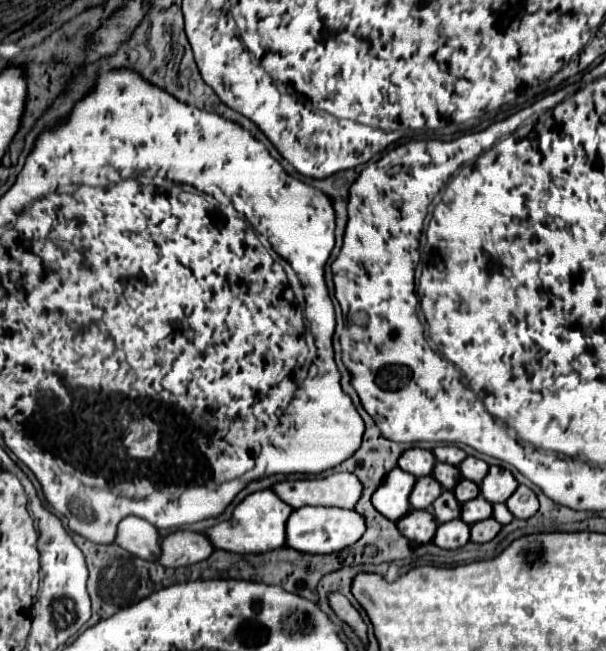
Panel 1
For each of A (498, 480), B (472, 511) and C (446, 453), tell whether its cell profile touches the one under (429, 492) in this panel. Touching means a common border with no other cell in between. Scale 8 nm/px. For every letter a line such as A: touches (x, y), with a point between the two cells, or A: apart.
A: apart
B: apart
C: apart

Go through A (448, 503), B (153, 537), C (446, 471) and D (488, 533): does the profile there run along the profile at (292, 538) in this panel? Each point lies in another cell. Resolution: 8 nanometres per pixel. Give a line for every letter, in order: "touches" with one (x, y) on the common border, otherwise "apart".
A: apart
B: apart
C: apart
D: apart

